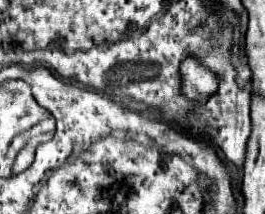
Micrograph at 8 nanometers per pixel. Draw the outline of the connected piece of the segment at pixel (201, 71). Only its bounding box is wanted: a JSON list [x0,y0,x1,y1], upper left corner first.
[180,56,220,102]

